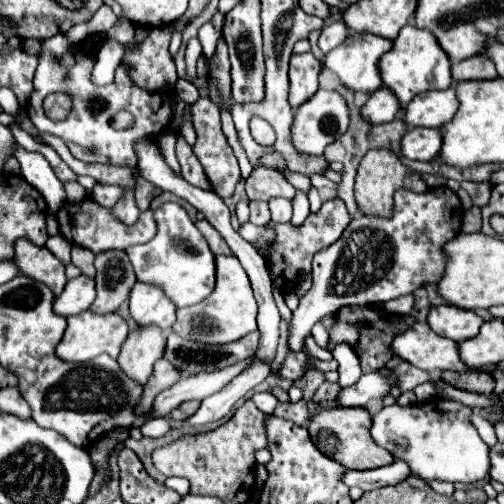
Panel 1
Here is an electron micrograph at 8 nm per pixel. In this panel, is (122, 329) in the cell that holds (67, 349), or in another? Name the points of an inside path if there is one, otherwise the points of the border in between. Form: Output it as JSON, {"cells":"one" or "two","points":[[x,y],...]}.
{"cells":"one","points":[[94,341]]}

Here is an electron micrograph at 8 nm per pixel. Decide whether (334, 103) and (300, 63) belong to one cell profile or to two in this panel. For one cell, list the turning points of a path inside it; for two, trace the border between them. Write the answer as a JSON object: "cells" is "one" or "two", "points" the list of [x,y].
{"cells":"two","points":[[294,110],[298,109],[302,104],[304,104],[306,100],[309,100],[319,89]]}

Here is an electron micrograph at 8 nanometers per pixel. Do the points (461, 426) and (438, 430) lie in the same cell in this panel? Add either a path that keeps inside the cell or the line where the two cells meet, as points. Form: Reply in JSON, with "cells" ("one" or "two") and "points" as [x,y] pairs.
{"cells":"one","points":[[450,433]]}

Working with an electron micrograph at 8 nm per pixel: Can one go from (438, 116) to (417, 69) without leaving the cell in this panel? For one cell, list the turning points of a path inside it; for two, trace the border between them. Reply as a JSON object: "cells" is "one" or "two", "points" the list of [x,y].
{"cells":"two","points":[[402,108],[409,104],[410,100],[413,100],[414,96],[418,94],[423,94],[430,90],[445,90],[453,85]]}

